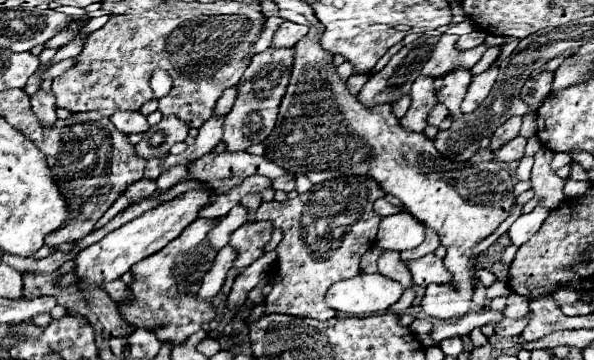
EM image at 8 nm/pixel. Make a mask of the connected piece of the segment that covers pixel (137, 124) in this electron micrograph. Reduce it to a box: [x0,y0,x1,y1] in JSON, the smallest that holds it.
[110,111,150,135]

